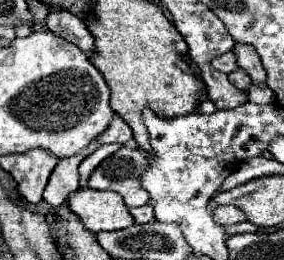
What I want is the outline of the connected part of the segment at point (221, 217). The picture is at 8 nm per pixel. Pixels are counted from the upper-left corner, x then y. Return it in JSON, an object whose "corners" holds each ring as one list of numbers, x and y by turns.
{"corners":[[216,206,212,210,212,216,214,216,214,222,220,224,220,226,226,226,226,224,236,224,236,222,242,222,246,220,242,210,238,208,232,208,232,206]]}

